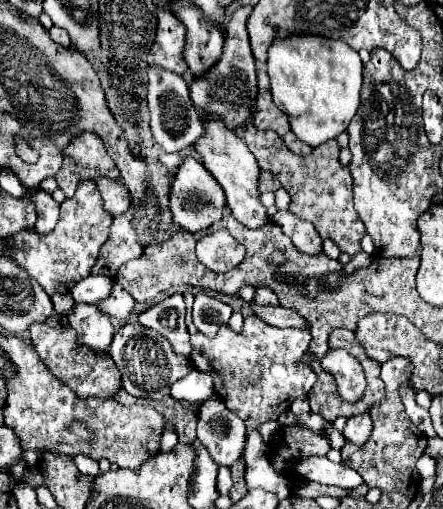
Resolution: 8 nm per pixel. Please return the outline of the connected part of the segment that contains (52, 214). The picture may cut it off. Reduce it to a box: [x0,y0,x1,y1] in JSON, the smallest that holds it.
[31,191,59,235]

